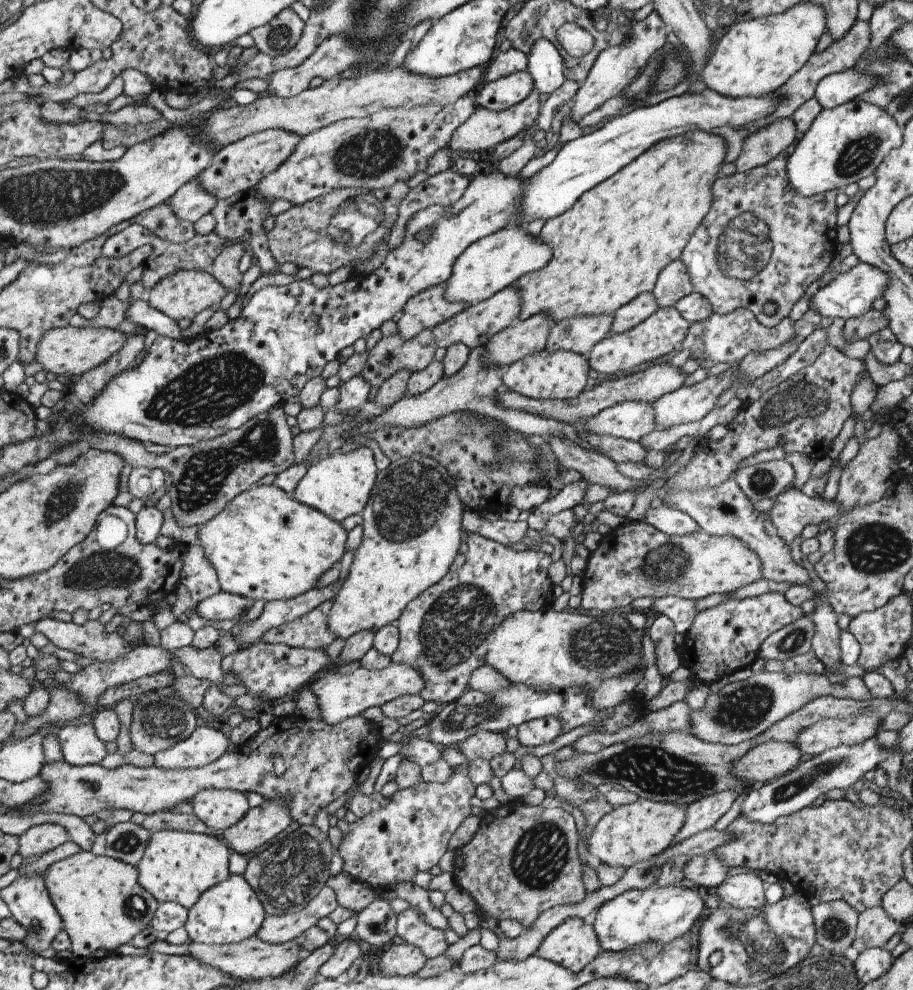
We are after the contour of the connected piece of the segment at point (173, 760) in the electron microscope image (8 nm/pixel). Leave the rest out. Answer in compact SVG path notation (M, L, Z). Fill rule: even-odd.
M198 726L192 735L162 752L154 754L154 766L166 770L199 768L215 762L229 751L229 739L212 726Z

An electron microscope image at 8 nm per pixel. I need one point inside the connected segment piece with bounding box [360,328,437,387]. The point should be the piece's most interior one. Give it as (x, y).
(390, 355)

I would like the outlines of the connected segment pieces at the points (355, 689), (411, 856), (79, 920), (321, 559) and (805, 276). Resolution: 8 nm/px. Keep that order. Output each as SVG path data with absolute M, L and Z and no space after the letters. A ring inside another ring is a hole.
M394 663L383 670L367 670L360 667L350 674L340 674L335 668L327 668L316 676L310 684L320 708L320 716L324 723L340 724L342 720L356 717L371 707L382 707L384 704L406 695L421 695L425 689L426 680L418 670L405 663Z
M468 765L453 770L446 784L422 780L410 788L399 789L390 798L390 804L377 806L364 818L349 824L350 830L342 836L336 851L344 860L343 872L379 890L388 884L412 882L418 872L428 872L438 865L452 835L472 814L470 800L475 796L476 787L468 778Z
M81 851L69 858L54 862L48 868L44 874L46 889L62 918L63 930L72 941L73 957L89 958L98 949L104 949L108 954L116 953L117 948L127 944L140 931L151 925L160 903L150 892L139 886L138 876L136 867L110 856L97 856L91 851Z
M257 484L240 492L227 508L199 527L198 544L214 566L221 591L255 601L292 600L316 586L319 578L338 563L346 552L346 528L322 512L309 508L276 486Z
M795 146L770 163L753 170L734 173L730 177L719 175L712 184L712 207L704 216L700 227L692 234L681 255L681 262L691 277L694 291L712 304L713 313L728 314L746 308L766 327L774 327L790 316L793 306L804 296L810 284L822 278L836 256L837 212L836 190L804 198L790 186L786 173L788 158ZM773 302L778 306L773 315L764 312L763 306Z

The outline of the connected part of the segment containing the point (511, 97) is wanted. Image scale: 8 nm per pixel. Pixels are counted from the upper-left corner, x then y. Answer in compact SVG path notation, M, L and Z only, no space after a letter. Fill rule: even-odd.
M514 72L499 80L488 82L476 96L476 104L490 111L506 111L518 105L535 89L532 73Z

